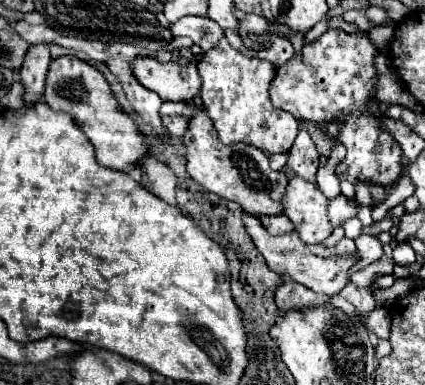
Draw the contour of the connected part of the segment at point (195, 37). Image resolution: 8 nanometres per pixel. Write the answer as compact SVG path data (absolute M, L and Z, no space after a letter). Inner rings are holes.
M183 17L169 25L169 31L173 35L185 35L195 45L201 47L203 53L207 53L221 37L223 29L215 23L211 23L207 17Z

